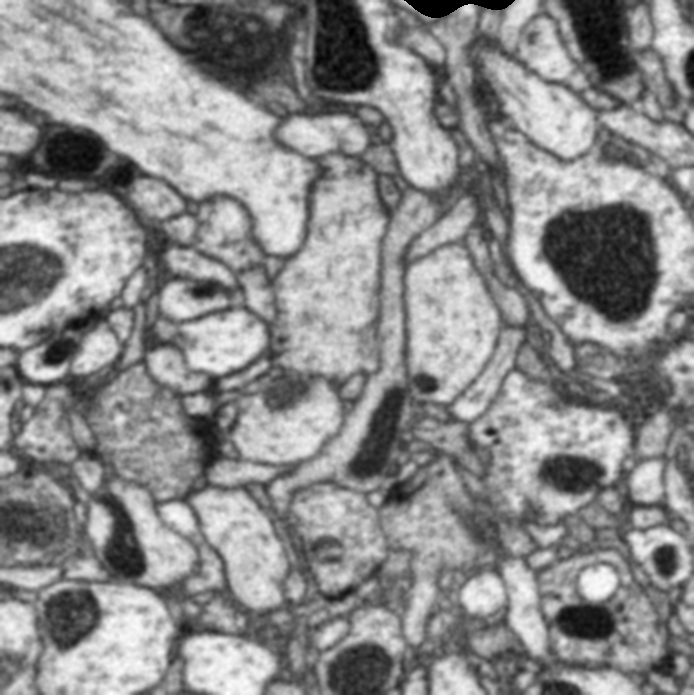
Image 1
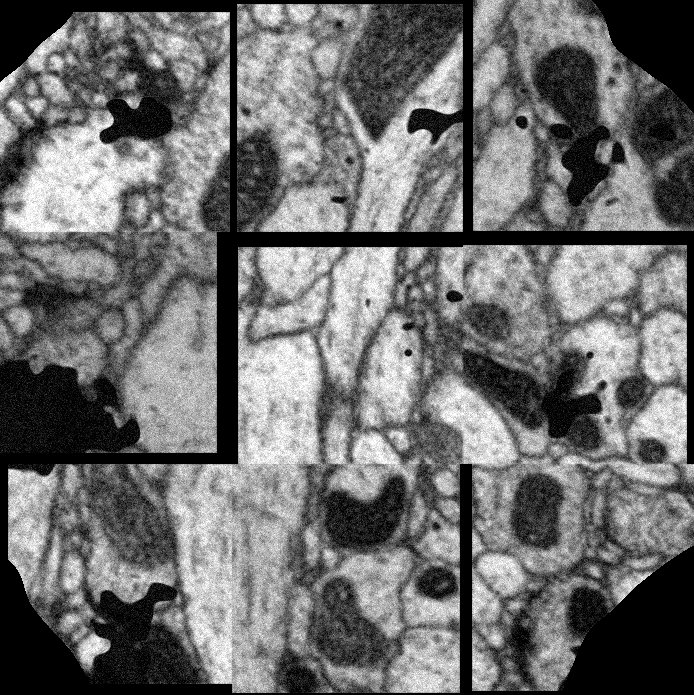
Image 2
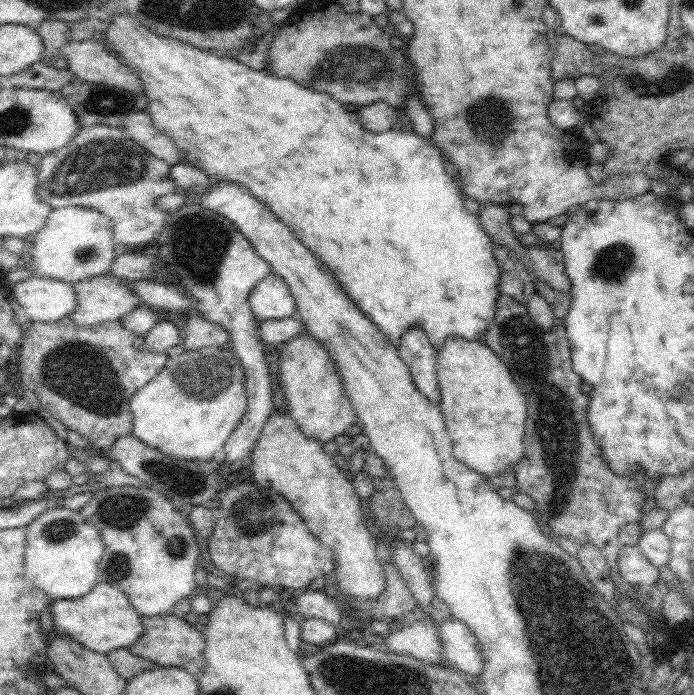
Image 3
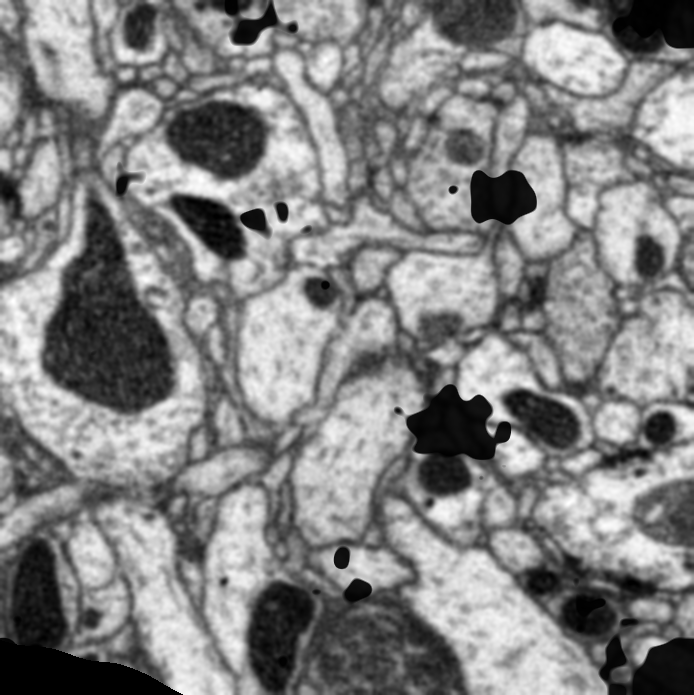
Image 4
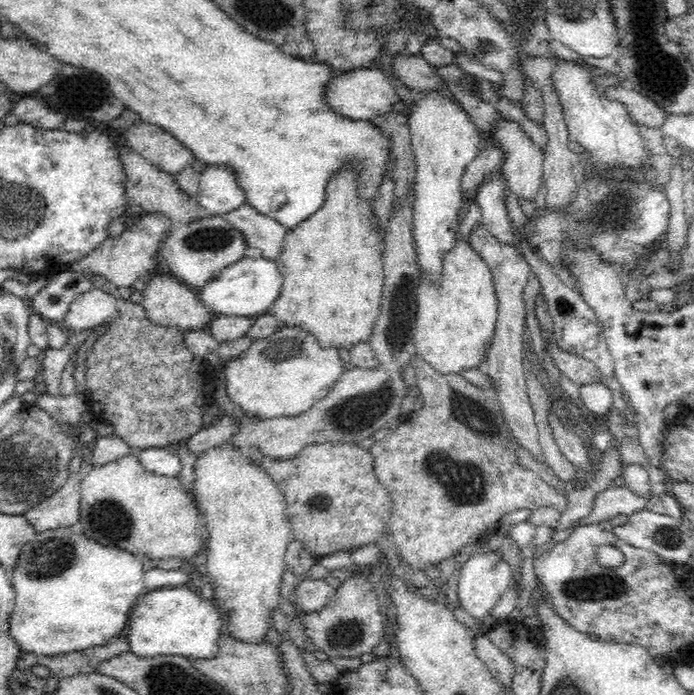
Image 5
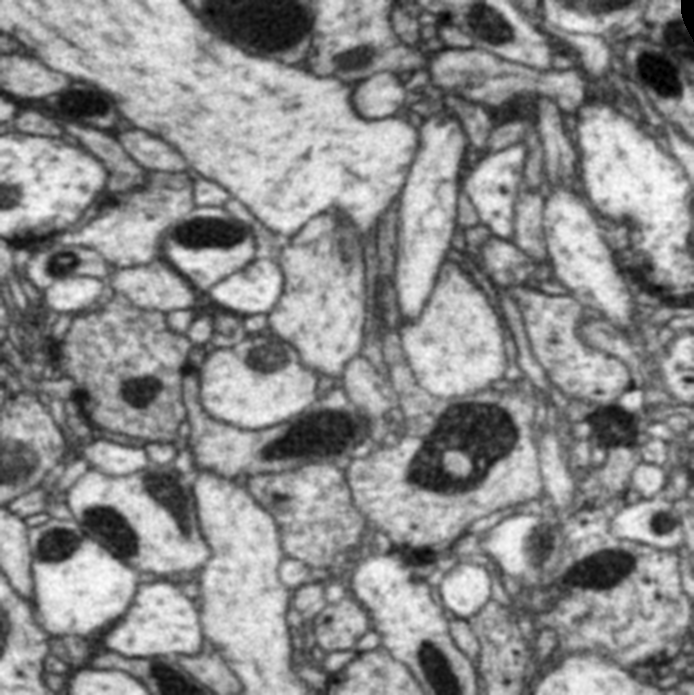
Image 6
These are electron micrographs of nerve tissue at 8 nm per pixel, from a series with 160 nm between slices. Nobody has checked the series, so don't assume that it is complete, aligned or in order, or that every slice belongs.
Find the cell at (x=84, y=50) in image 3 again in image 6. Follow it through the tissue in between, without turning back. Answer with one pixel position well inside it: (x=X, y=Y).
(x=27, y=79)

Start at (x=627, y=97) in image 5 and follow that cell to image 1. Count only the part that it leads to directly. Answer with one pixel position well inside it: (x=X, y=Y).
(x=676, y=147)

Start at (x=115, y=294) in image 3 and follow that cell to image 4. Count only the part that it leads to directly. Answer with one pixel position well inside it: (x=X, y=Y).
(x=547, y=366)

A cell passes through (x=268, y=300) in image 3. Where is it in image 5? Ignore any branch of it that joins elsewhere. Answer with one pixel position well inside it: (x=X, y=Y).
(x=251, y=288)

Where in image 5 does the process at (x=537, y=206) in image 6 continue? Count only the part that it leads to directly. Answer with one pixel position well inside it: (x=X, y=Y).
(x=524, y=164)

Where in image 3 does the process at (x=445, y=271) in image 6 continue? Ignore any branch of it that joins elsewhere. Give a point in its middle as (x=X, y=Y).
(x=486, y=412)

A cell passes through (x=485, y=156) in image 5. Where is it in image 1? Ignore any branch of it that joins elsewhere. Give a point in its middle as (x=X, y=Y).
(x=452, y=228)

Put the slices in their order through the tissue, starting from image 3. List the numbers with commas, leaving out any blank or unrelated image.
3, 2, 6, 5, 1, 4

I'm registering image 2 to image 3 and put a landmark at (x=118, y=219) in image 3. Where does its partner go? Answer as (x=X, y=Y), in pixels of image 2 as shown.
(x=380, y=584)

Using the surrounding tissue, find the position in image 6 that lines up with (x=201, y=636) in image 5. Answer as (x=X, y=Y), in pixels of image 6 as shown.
(x=198, y=641)

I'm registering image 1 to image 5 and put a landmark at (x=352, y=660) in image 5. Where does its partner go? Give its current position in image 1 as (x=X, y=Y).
(x=367, y=691)

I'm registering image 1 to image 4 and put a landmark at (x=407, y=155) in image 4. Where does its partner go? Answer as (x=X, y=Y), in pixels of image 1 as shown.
(x=380, y=527)

